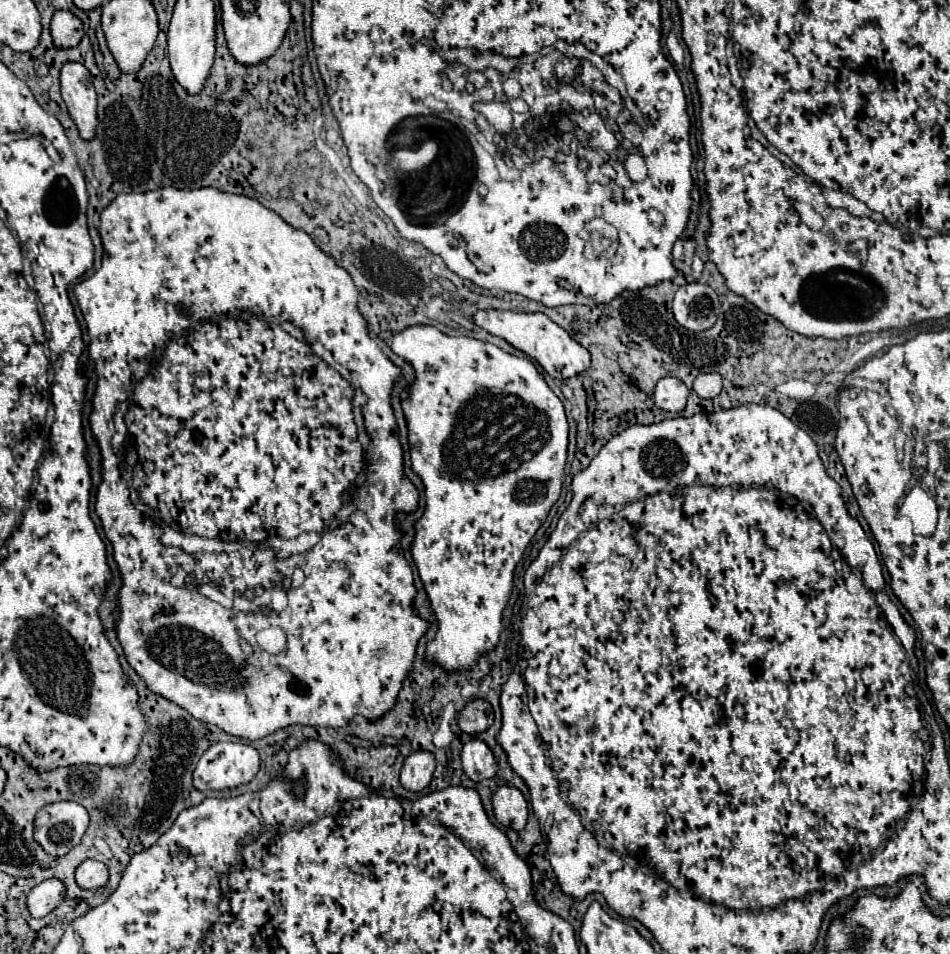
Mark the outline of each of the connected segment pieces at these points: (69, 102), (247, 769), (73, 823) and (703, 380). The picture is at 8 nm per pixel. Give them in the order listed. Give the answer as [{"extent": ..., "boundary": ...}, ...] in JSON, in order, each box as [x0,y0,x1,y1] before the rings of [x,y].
[{"extent":[61,63,97,141],"boundary":[[[65,63],[61,69],[61,95],[85,141],[95,137],[97,127],[97,95],[89,71],[81,63]]]},{"extent":[193,743,259,791],"boundary":[[[215,743],[199,759],[193,771],[197,791],[223,791],[249,783],[259,771],[259,753],[243,743]]]},{"extent":[35,801,89,855],"boundary":[[[59,801],[45,805],[35,815],[35,841],[47,855],[67,855],[89,827],[87,811],[73,801]]]},{"extent":[693,373,723,399],"boundary":[[[705,373],[693,381],[693,393],[701,399],[715,399],[723,389],[723,377],[719,373]]]}]

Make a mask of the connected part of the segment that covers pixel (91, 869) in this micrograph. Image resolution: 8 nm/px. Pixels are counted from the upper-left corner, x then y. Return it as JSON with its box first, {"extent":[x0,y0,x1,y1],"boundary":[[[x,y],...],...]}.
{"extent":[75,859,109,889],"boundary":[[[95,859],[83,861],[75,871],[75,881],[81,889],[99,889],[107,883],[107,879],[109,879],[109,871],[105,863]]]}

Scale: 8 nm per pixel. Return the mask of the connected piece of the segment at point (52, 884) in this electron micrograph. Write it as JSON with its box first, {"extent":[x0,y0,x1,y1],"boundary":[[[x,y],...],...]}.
{"extent":[27,879,65,919],"boundary":[[[47,879],[31,889],[27,895],[27,909],[35,919],[45,917],[65,899],[65,885],[59,879]]]}

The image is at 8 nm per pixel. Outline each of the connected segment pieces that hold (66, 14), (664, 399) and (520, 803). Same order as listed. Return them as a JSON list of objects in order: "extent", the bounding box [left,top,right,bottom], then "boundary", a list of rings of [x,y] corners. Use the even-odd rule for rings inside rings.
[{"extent":[51,11,85,49],"boundary":[[[57,11],[51,21],[51,35],[55,47],[69,49],[79,45],[85,31],[83,31],[83,23],[71,11]]]},{"extent":[653,377,689,413],"boundary":[[[663,377],[653,393],[655,405],[669,413],[681,413],[685,409],[687,397],[689,397],[689,389],[681,379],[675,377]]]},{"extent":[493,787,527,831],"boundary":[[[499,787],[493,793],[493,811],[495,811],[495,819],[509,829],[521,831],[527,823],[527,801],[521,795],[519,789],[515,787]]]}]

